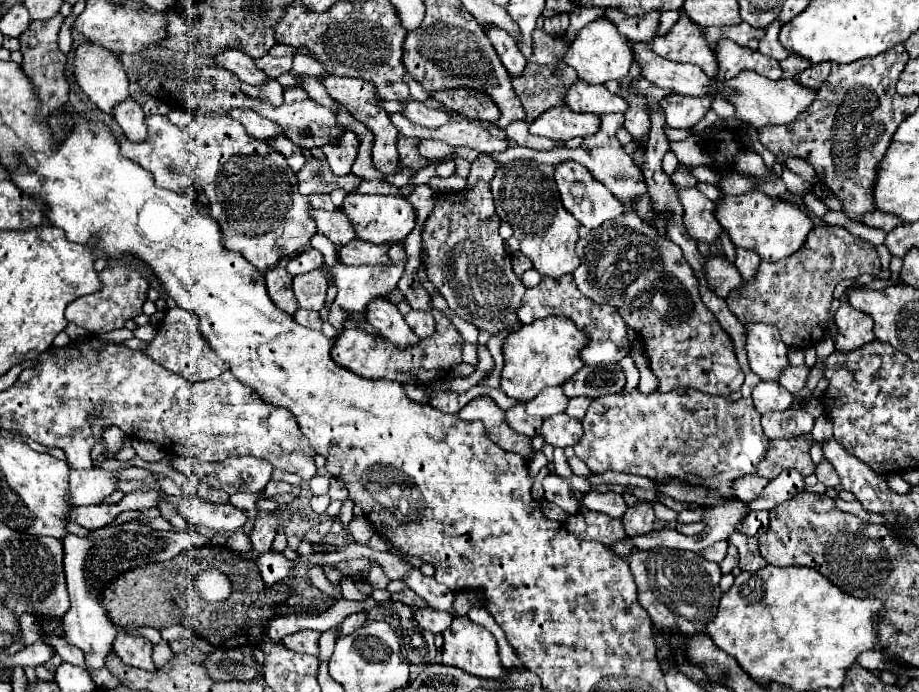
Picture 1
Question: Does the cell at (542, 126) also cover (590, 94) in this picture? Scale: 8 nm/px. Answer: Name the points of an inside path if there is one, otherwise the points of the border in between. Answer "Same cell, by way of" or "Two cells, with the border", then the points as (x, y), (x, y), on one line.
Two cells, with the border (564, 102), (573, 111), (581, 113), (598, 113), (599, 115), (601, 115)

